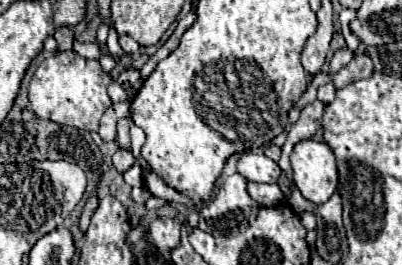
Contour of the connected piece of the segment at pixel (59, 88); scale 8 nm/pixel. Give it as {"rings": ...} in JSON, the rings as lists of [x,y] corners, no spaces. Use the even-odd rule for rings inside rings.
{"rings":[[[66,50],[66,52],[56,52],[46,62],[40,64],[30,82],[28,98],[36,116],[54,120],[58,124],[74,126],[78,130],[96,132],[102,114],[112,106],[106,94],[110,82],[112,76],[102,70],[98,60],[86,60],[78,56],[74,50]]]}

